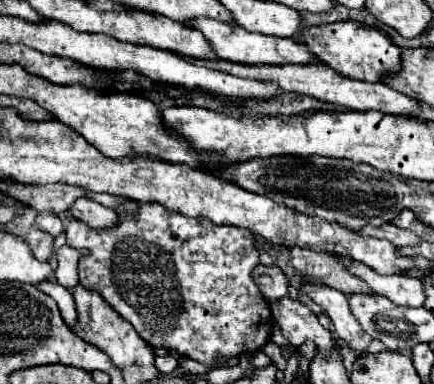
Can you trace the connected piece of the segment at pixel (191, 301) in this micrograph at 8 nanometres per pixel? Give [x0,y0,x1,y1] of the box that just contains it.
[67,204,273,364]

